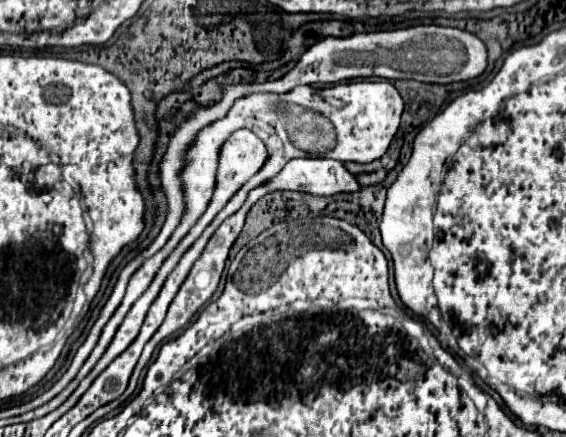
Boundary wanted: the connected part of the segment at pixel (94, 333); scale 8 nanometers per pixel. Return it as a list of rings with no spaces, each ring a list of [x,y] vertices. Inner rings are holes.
[[[418,25],[418,27],[408,27],[408,29],[396,29],[396,31],[380,31],[380,33],[360,33],[360,35],[352,35],[352,37],[326,37],[320,39],[318,43],[314,43],[304,55],[302,59],[296,63],[296,67],[284,75],[278,81],[266,81],[266,83],[238,83],[238,85],[226,85],[224,87],[224,97],[218,103],[212,103],[210,107],[198,107],[194,115],[190,115],[190,123],[182,125],[170,145],[168,151],[162,159],[160,165],[160,179],[162,179],[162,189],[166,193],[166,197],[170,199],[170,213],[166,217],[166,223],[162,227],[162,233],[156,237],[156,241],[134,261],[130,261],[122,273],[120,279],[108,299],[108,303],[104,305],[98,321],[94,323],[88,339],[84,341],[84,345],[78,349],[72,365],[68,367],[68,371],[64,373],[64,377],[46,393],[42,393],[42,397],[46,397],[48,401],[52,397],[56,397],[80,371],[80,367],[84,365],[84,361],[88,359],[88,355],[92,353],[92,347],[96,345],[96,339],[100,337],[100,331],[104,329],[104,323],[108,323],[108,319],[112,317],[112,311],[116,311],[116,307],[120,305],[124,293],[126,293],[126,285],[130,281],[130,277],[134,275],[136,269],[140,269],[140,265],[144,263],[144,259],[152,257],[156,251],[160,251],[166,241],[172,237],[174,229],[180,225],[182,215],[186,211],[186,201],[184,201],[184,193],[182,193],[182,171],[184,171],[184,155],[186,149],[190,147],[190,143],[194,141],[194,137],[200,133],[200,127],[206,127],[208,123],[214,123],[216,119],[222,119],[232,103],[236,99],[248,97],[252,93],[288,93],[292,91],[296,85],[314,85],[314,83],[340,83],[340,81],[348,81],[348,79],[360,79],[360,77],[382,77],[382,79],[414,79],[414,81],[424,81],[424,83],[438,83],[438,85],[450,85],[456,81],[470,81],[480,77],[488,67],[488,51],[486,45],[472,33],[462,31],[462,29],[454,29],[454,27],[438,27],[438,25]]]

